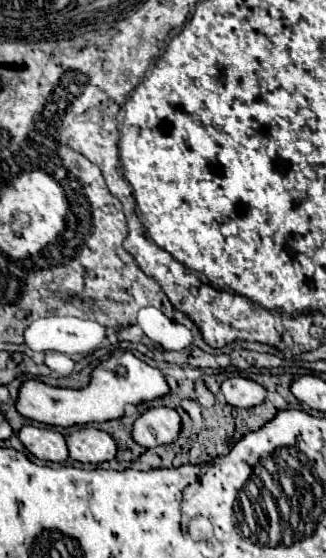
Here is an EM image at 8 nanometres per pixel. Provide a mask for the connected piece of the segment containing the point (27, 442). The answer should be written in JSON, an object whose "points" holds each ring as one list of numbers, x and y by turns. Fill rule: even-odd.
{"points":[[24,426,18,436,26,450,44,462,64,462,68,458,66,438,52,428]]}

